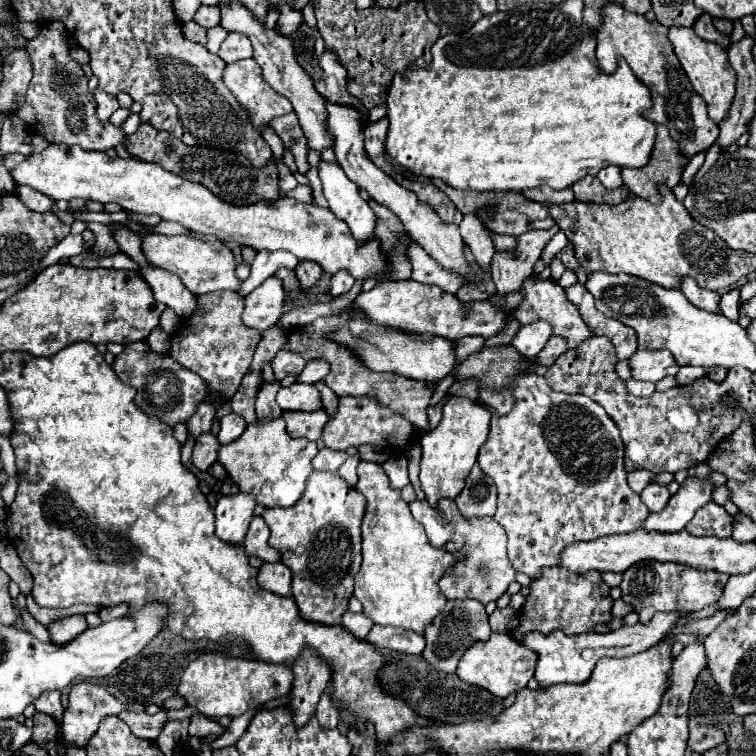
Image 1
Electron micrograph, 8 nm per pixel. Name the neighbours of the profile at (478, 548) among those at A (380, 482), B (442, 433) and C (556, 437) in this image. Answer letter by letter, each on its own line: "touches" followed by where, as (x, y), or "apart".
A: touches (435, 548)
B: touches (438, 502)
C: touches (506, 542)

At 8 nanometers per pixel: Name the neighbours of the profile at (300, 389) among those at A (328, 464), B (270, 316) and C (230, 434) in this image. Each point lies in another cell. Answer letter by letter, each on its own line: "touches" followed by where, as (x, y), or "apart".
A: apart
B: apart
C: apart

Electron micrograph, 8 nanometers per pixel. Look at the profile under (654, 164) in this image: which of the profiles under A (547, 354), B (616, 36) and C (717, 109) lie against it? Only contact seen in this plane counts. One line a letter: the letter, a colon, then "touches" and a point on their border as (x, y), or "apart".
A: apart
B: touches (671, 138)
C: apart

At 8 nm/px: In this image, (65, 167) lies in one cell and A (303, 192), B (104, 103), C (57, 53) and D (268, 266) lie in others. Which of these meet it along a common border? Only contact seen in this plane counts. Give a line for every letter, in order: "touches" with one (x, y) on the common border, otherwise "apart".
A: touches (298, 200)
B: apart
C: touches (79, 146)
D: touches (280, 250)

